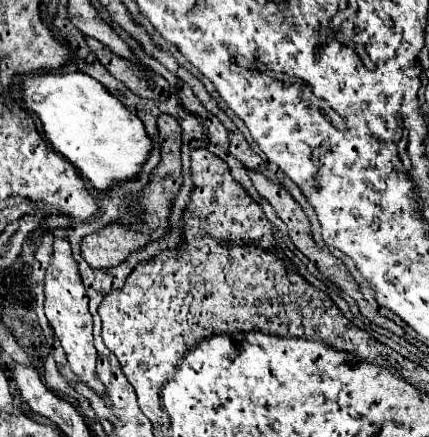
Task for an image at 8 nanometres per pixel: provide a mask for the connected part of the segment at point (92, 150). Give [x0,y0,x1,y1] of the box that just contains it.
[19,72,151,190]

